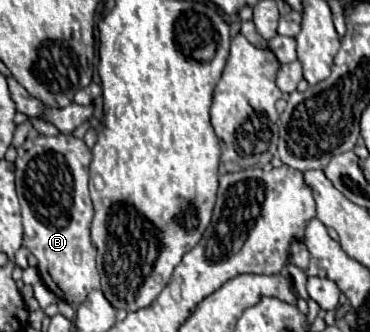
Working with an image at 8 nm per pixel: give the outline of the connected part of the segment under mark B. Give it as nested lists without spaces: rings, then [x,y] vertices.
[[[72,134],[58,136],[28,136],[26,142],[18,148],[16,158],[16,194],[22,208],[24,220],[24,246],[36,256],[40,278],[60,300],[80,306],[90,290],[100,288],[100,274],[96,270],[96,250],[90,242],[90,222],[94,216],[92,202],[88,196],[88,166],[92,152],[84,140],[74,138]]]

